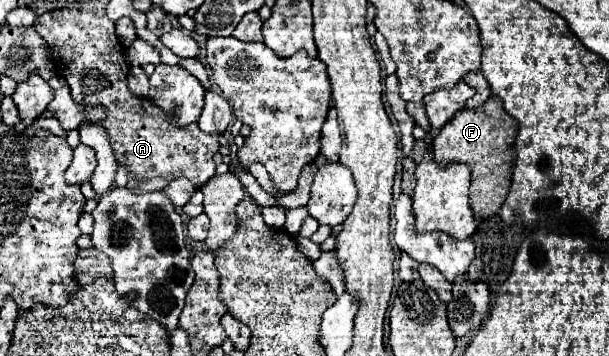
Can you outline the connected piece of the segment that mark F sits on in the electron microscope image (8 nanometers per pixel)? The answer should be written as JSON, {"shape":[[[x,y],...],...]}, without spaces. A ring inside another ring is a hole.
{"shape":[[[490,96],[482,108],[464,108],[458,112],[458,116],[454,116],[454,120],[450,120],[432,140],[432,154],[438,166],[464,162],[470,168],[470,208],[480,218],[496,216],[508,196],[516,130],[516,120],[512,120],[512,116],[502,108],[498,98]]]}

